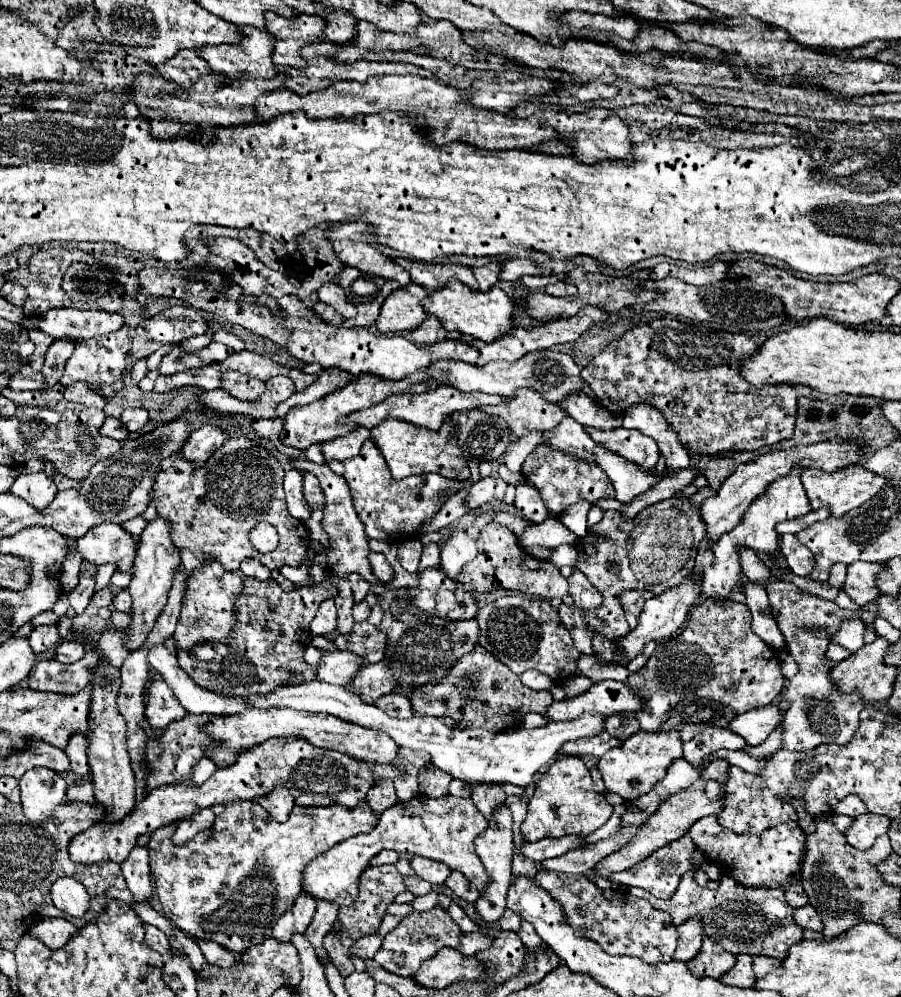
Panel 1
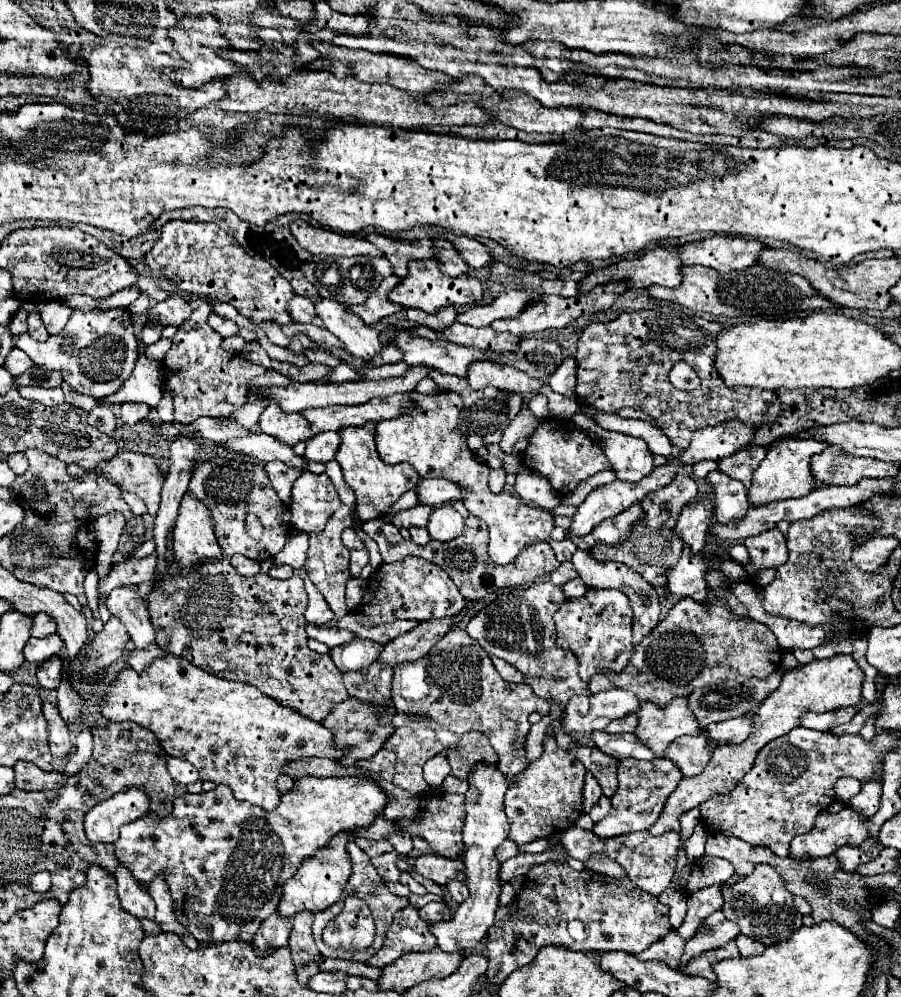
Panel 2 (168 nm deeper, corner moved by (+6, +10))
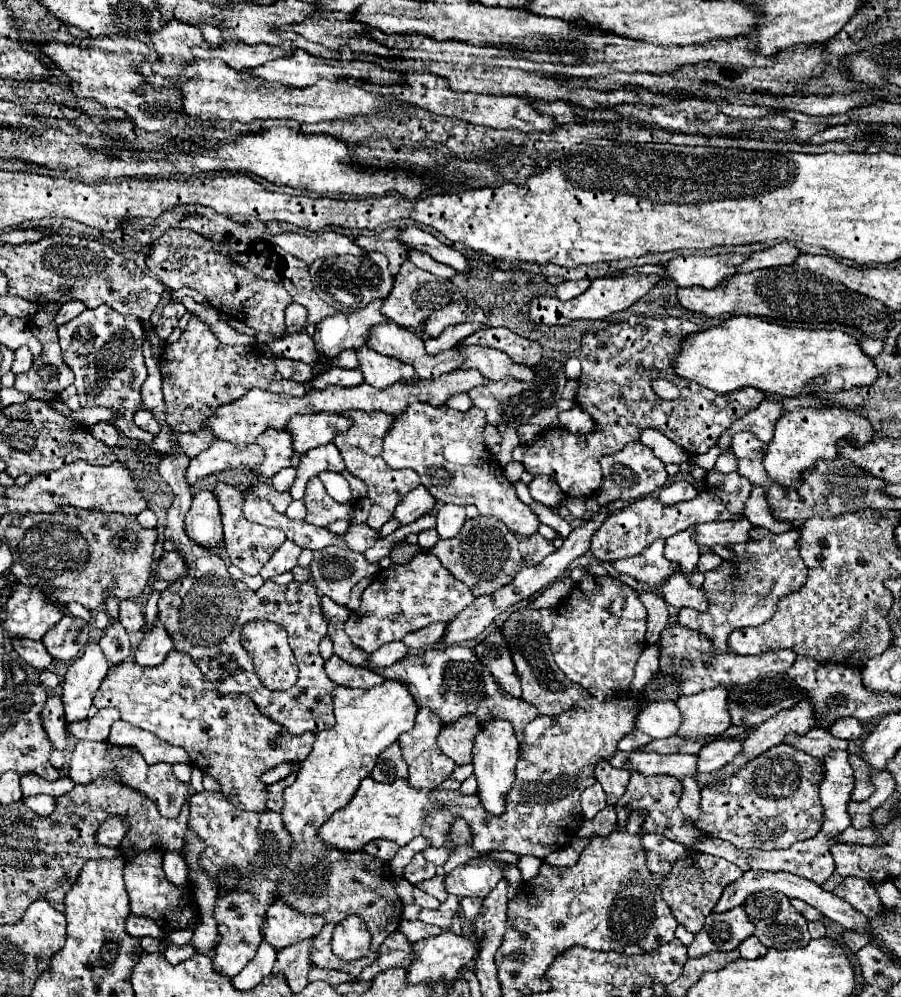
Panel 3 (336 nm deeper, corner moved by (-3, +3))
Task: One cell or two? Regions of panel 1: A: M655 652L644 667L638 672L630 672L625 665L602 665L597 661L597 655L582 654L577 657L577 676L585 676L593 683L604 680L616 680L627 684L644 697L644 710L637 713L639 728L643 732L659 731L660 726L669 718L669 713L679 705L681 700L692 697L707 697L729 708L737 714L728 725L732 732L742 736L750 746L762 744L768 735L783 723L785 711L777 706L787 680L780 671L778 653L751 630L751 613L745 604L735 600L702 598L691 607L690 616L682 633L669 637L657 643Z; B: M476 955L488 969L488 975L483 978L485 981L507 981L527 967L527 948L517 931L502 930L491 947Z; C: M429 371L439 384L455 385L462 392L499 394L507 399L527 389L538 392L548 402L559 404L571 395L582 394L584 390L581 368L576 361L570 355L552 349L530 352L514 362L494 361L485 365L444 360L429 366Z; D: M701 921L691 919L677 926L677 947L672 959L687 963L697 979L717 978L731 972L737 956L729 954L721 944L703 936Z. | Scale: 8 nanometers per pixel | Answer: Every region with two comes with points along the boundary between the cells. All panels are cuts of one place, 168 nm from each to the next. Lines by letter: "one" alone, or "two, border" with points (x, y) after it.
A: two, border (776, 703), (768, 703), (737, 714)
B: one
C: one
D: two, border (704, 936), (699, 950), (687, 963)

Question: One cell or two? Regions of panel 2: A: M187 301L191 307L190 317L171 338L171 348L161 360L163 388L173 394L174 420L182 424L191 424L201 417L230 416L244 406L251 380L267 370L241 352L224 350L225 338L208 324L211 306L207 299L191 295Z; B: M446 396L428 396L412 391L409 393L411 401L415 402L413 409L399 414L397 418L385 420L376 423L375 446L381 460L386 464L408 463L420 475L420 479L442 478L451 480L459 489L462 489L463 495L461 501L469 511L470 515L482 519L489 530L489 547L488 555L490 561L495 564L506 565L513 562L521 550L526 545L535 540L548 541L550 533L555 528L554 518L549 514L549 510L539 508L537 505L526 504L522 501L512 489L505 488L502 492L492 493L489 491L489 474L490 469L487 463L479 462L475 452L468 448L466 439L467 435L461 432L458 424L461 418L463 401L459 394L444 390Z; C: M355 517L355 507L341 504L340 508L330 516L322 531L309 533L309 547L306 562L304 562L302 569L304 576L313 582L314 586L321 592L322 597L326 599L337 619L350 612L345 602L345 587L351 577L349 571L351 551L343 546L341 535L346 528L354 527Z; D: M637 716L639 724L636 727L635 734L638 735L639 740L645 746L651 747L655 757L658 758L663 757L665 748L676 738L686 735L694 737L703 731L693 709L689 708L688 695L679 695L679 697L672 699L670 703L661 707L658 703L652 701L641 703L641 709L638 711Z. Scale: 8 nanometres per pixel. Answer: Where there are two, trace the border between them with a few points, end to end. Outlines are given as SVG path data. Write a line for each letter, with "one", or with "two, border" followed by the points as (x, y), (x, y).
A: one
B: one
C: one
D: one

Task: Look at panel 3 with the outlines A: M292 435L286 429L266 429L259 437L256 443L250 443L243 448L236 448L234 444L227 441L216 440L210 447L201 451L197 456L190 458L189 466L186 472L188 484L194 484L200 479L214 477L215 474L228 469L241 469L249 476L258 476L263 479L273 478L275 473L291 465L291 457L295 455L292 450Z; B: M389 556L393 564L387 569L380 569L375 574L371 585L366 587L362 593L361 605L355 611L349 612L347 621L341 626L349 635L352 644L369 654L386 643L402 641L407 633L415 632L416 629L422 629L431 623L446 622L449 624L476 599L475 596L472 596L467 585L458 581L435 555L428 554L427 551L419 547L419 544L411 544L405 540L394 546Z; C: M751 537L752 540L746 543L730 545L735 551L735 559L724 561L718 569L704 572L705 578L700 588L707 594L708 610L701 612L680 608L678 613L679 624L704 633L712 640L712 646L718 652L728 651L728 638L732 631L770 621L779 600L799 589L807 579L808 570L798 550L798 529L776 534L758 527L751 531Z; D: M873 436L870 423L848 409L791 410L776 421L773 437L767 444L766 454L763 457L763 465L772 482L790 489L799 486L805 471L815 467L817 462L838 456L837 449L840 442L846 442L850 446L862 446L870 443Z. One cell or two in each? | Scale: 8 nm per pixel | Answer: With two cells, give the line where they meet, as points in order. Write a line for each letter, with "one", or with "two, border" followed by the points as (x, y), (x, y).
A: two, border (255, 443), (263, 450), (263, 459), (257, 465), (247, 467), (244, 470)
B: two, border (425, 551), (417, 552), (405, 564), (393, 563)
C: one
D: one

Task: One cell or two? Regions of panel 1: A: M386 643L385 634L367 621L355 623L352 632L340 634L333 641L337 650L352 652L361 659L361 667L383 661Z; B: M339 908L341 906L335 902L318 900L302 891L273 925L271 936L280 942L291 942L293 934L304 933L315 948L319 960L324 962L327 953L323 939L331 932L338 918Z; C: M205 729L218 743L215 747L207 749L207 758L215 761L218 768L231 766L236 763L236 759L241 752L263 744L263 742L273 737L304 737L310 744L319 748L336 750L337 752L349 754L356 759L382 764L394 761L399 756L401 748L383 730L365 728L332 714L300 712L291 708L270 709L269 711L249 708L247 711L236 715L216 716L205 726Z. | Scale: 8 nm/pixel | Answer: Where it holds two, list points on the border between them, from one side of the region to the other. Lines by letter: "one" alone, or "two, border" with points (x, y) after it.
A: one
B: two, border (318, 900), (315, 905), (315, 911), (304, 932)
C: one

